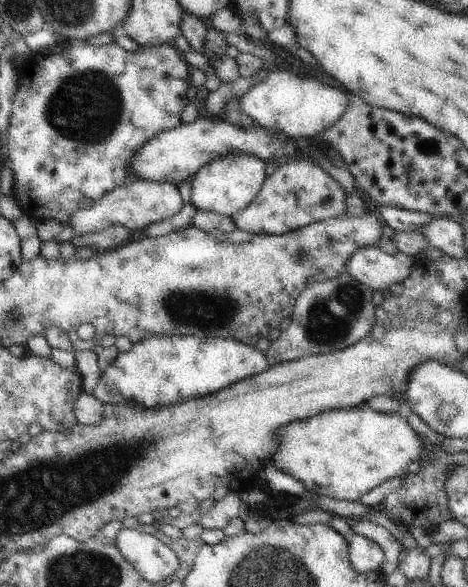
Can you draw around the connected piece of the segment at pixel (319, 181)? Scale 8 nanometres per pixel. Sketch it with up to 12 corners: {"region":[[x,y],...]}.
{"region":[[309,160],[276,168],[239,230],[281,236],[348,216],[338,182]]}

